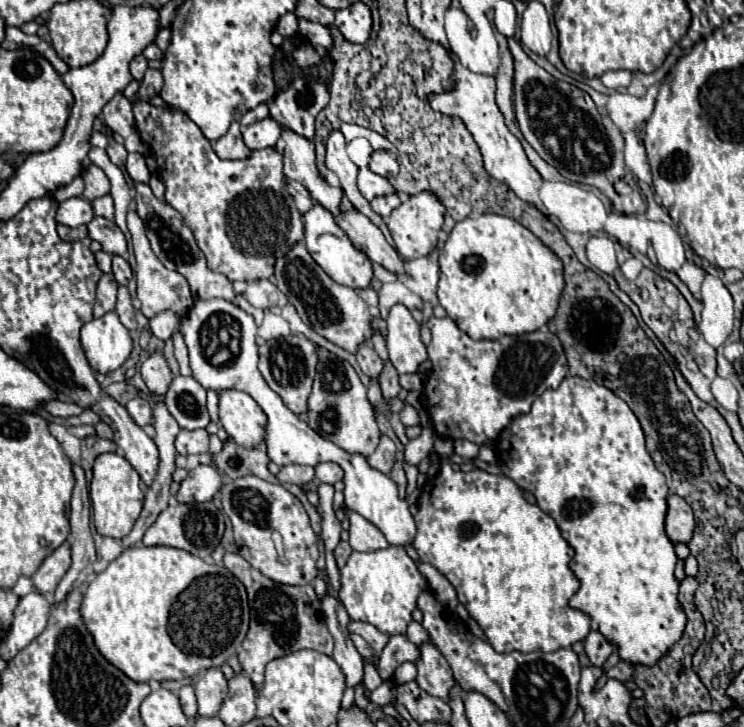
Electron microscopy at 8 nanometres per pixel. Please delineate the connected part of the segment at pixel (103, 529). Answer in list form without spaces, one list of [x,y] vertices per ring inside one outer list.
[[[99,454],[93,464],[93,480],[89,486],[89,496],[93,504],[93,524],[101,536],[123,538],[131,532],[135,520],[143,506],[141,478],[133,466],[119,454]]]

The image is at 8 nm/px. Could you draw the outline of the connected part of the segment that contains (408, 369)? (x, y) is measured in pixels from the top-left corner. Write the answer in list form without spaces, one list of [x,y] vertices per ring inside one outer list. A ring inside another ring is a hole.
[[[395,304],[385,322],[389,360],[399,374],[417,372],[417,366],[427,360],[427,350],[419,336],[419,324],[403,304]]]

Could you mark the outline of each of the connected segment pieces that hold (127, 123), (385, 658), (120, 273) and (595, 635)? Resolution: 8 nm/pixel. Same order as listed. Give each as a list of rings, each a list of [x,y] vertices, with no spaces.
[[[117,92],[103,108],[103,122],[111,132],[117,132],[125,138],[127,152],[147,152],[147,144],[139,138],[139,132],[135,128],[135,118],[131,110],[131,100],[123,96],[123,92]]]
[[[391,636],[389,644],[381,652],[377,670],[383,680],[389,680],[399,664],[403,664],[403,662],[415,664],[419,656],[421,656],[421,652],[417,650],[417,646],[413,642],[407,640],[407,636]]]
[[[113,256],[113,274],[115,274],[115,280],[117,280],[121,286],[127,286],[127,282],[129,282],[131,276],[133,276],[129,262],[123,260],[121,256]]]
[[[591,630],[591,634],[585,638],[585,652],[587,652],[591,664],[601,668],[613,652],[613,644],[599,630]]]

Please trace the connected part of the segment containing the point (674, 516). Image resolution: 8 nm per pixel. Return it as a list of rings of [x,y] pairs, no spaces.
[[[669,496],[669,512],[665,520],[665,530],[671,542],[683,542],[687,544],[693,538],[693,528],[695,528],[695,518],[691,506],[681,498],[681,496]]]

